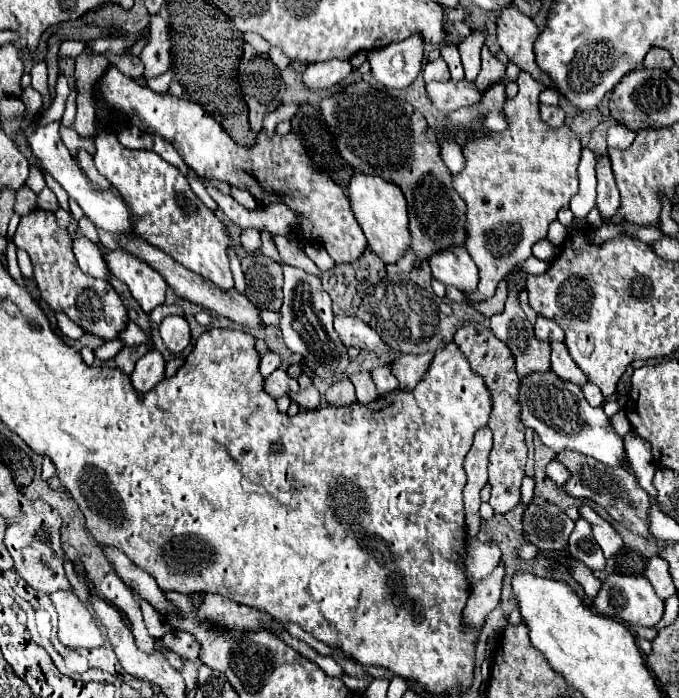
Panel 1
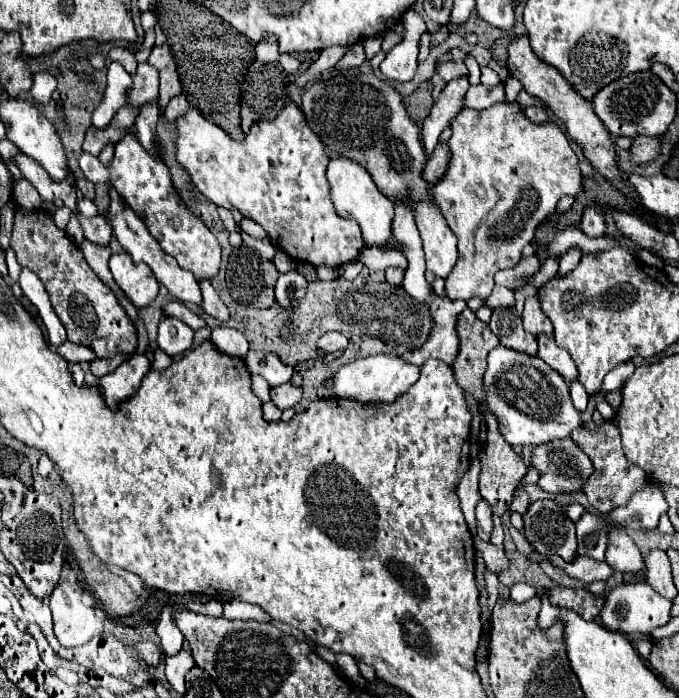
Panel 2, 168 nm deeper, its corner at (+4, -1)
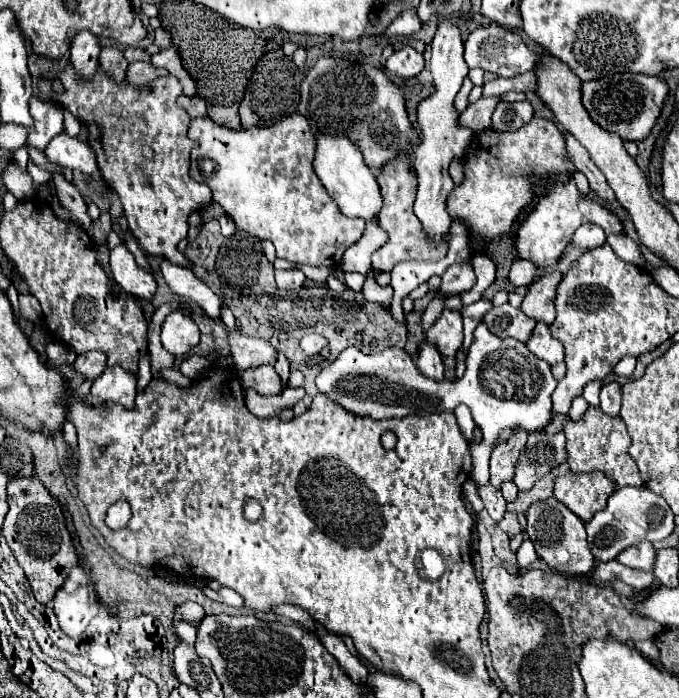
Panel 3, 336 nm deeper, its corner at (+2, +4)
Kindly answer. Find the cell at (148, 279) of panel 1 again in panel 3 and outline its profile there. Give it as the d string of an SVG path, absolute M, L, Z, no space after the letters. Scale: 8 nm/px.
M118 244L110 252L110 270L112 270L114 280L128 294L144 298L144 300L152 300L156 292L156 280L150 272L146 272L144 268L136 264L134 254L124 244Z

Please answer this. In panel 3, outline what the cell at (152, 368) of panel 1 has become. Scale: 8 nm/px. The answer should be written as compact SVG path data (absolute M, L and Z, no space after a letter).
M120 366L106 368L94 382L90 396L94 402L116 402L124 408L134 406L136 398L136 376Z

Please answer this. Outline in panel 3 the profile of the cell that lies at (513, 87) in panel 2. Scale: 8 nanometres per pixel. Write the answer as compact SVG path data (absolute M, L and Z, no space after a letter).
M480 98L478 102L470 104L464 110L464 114L460 116L460 126L470 128L474 132L490 130L490 118L492 118L498 102L500 102L500 98Z

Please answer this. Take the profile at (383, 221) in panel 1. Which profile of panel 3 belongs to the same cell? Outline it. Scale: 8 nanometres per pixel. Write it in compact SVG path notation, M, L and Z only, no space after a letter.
M318 136L318 146L316 146L316 160L314 160L314 170L328 190L330 198L338 204L338 208L350 216L350 218L362 218L364 222L376 222L378 212L382 208L382 194L380 186L362 160L362 152L358 146L350 144L346 138L332 138L332 136Z

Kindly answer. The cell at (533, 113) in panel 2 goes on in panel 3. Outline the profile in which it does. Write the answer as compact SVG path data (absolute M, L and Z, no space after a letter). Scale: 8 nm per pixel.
M528 100L522 102L500 102L492 114L494 130L518 130L534 118L534 108Z

